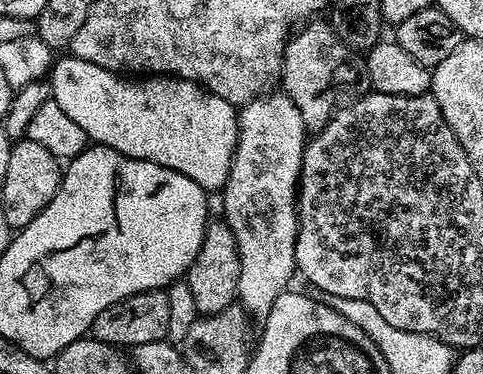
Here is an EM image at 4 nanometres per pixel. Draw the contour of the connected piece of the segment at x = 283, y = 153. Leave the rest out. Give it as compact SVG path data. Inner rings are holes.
M268 92L260 98L247 102L238 111L239 135L235 145L235 155L229 168L227 182L221 191L223 197L222 217L227 227L233 232L233 240L237 240L237 256L239 257L239 292L238 305L247 311L252 319L262 320L269 316L277 296L288 289L291 277L296 277L295 249L297 248L297 232L299 231L299 211L297 209L297 191L299 189L299 173L303 170L303 147L309 137L307 126L301 120L301 112L297 112L297 104L285 92Z

